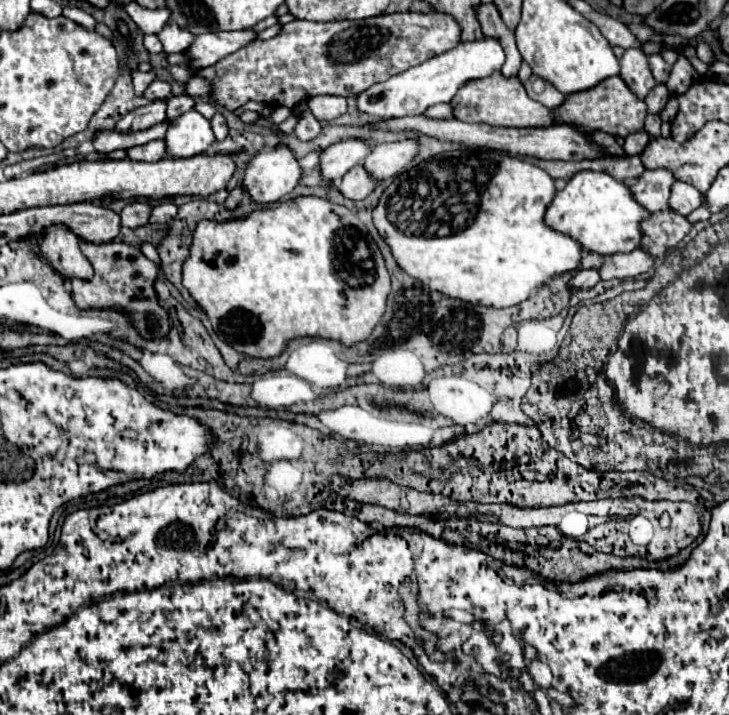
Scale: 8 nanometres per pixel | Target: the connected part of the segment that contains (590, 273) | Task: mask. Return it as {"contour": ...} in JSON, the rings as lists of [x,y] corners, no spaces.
{"contour":[[[587,269],[587,271],[577,271],[571,279],[569,279],[569,287],[575,287],[575,289],[591,289],[597,281],[599,281],[599,271],[593,271],[593,269]]]}

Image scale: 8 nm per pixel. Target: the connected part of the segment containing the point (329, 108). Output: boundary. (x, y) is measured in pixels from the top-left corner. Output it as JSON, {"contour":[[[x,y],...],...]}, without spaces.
{"contour":[[[319,95],[319,97],[309,97],[307,99],[309,111],[319,119],[319,121],[333,121],[339,115],[345,113],[345,99],[339,95]]]}

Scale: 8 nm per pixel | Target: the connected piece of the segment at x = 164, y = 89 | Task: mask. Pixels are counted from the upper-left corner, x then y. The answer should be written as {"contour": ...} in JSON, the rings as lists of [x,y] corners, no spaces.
{"contour":[[[153,81],[147,89],[145,89],[145,99],[155,101],[155,99],[169,99],[171,97],[171,87],[165,81]]]}

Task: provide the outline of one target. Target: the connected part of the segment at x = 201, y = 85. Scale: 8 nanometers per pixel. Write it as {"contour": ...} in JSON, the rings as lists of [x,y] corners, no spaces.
{"contour":[[[191,77],[191,79],[187,81],[187,89],[185,89],[185,91],[187,91],[189,95],[211,95],[209,89],[211,89],[211,83],[209,83],[207,79]]]}

